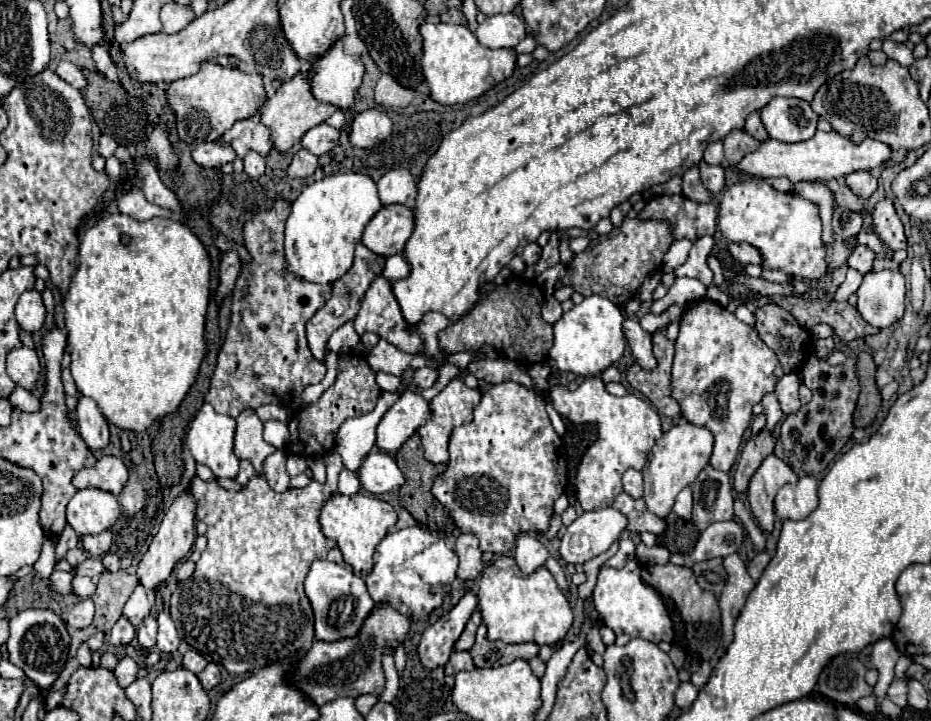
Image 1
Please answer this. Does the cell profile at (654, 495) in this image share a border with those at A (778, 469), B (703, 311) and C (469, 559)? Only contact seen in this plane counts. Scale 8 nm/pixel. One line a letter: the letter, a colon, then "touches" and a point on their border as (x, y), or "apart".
A: apart
B: touches (709, 430)
C: apart

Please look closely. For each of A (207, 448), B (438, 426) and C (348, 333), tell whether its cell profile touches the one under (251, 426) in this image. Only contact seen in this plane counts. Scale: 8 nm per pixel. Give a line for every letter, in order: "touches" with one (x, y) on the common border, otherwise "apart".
A: touches (233, 441)
B: apart
C: apart

